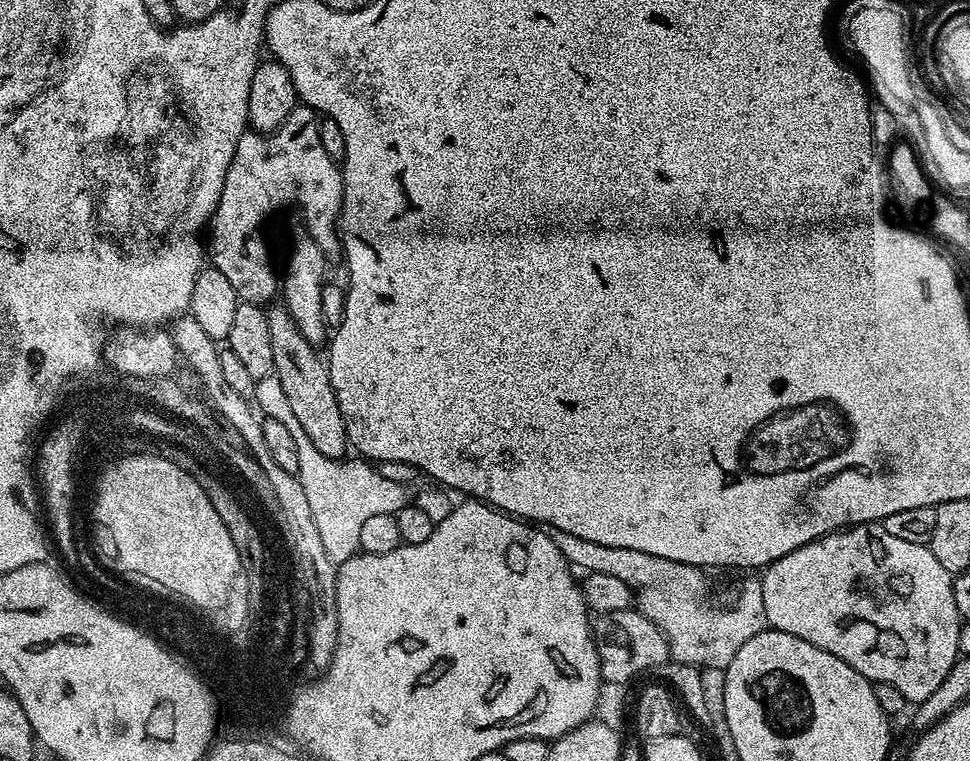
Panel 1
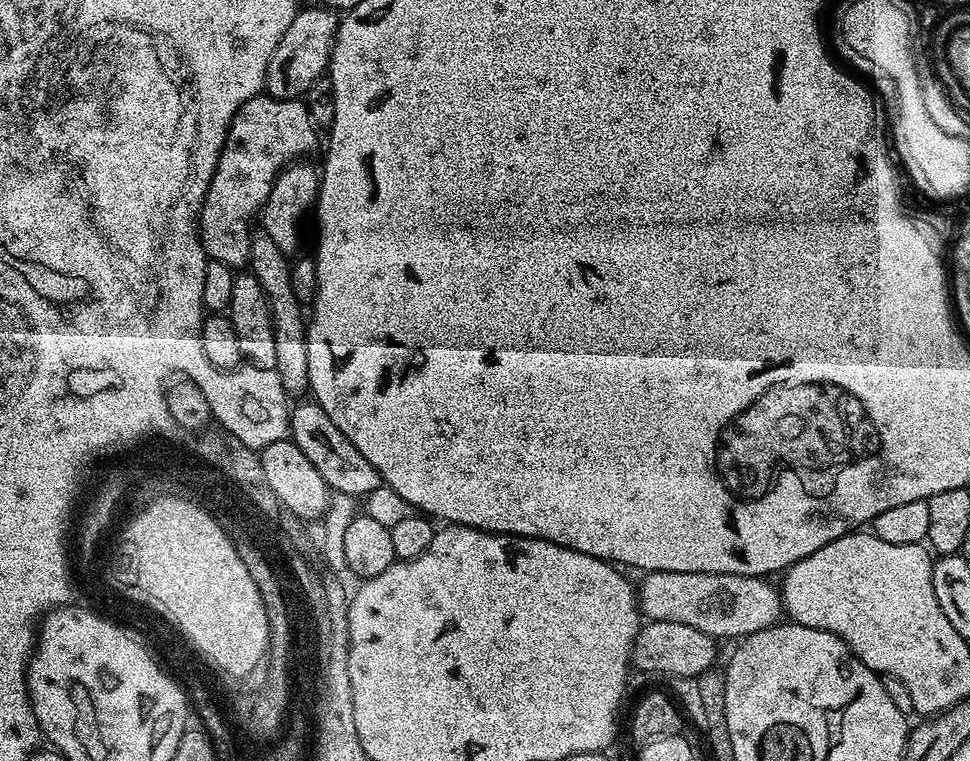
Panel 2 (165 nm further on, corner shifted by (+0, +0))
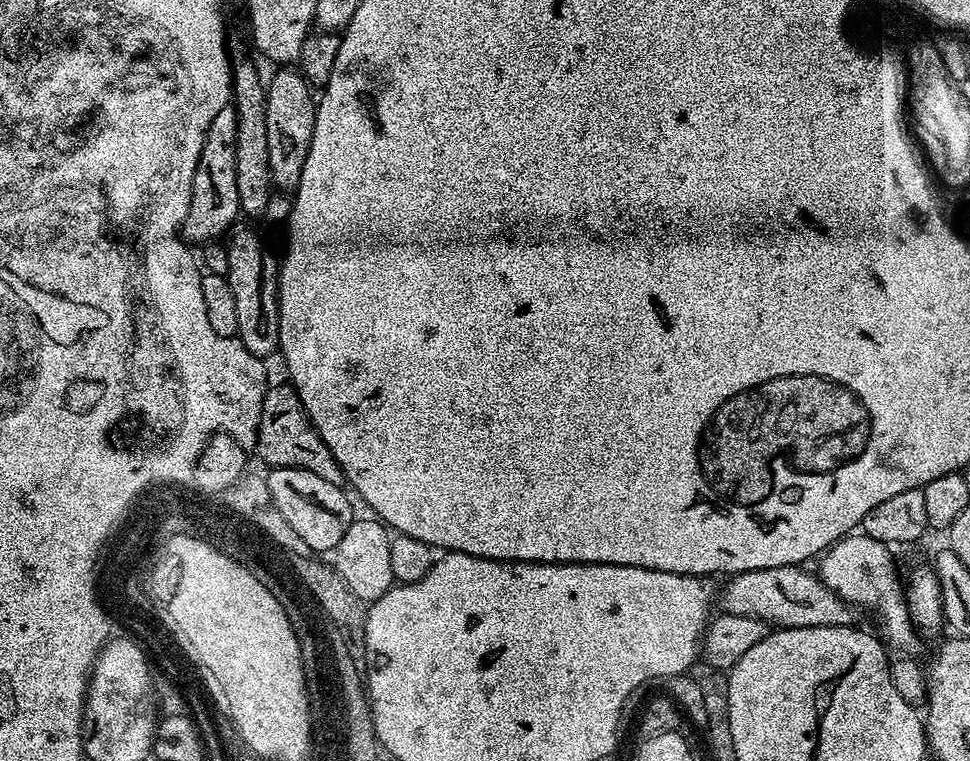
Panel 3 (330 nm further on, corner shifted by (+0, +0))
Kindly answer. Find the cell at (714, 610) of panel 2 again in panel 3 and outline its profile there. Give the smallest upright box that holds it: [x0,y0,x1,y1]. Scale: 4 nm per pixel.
[722,564,857,630]

